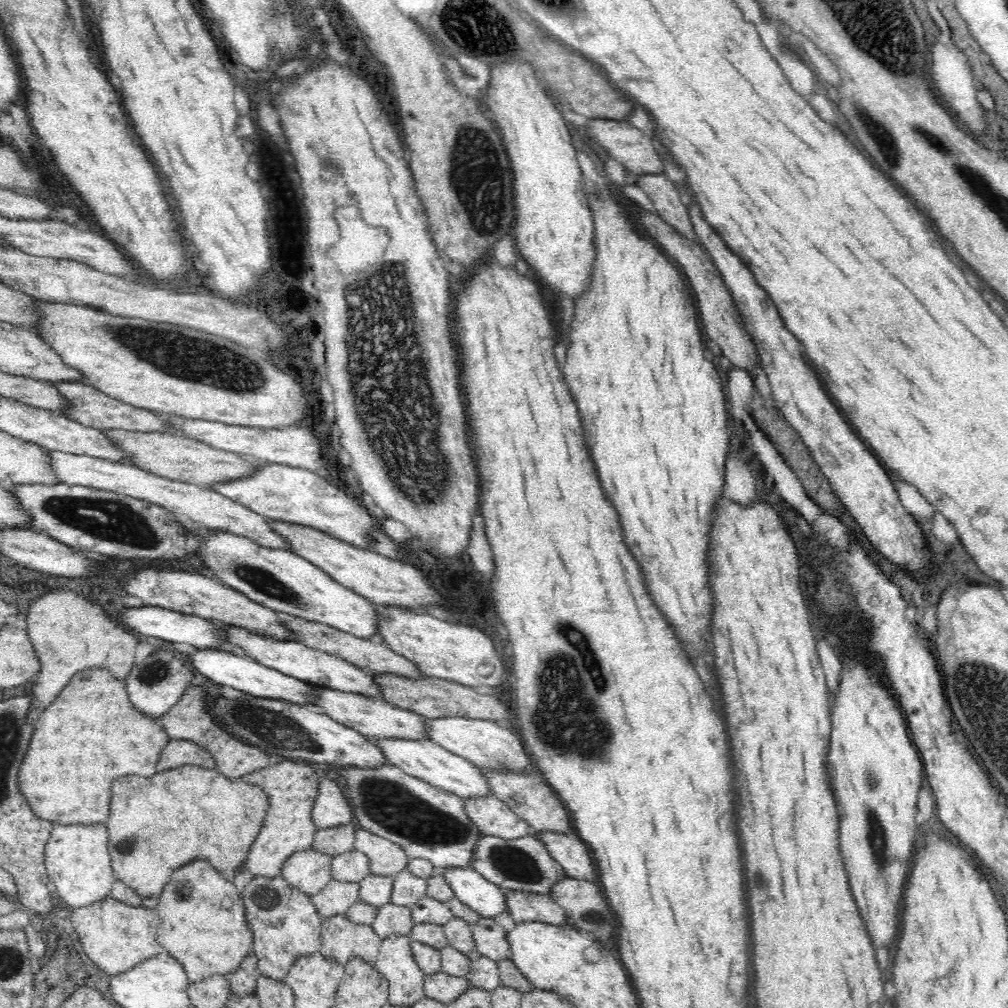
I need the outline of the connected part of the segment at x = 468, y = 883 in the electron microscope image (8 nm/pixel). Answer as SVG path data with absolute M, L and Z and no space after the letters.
M471 866L444 868L444 879L466 906L479 912L482 917L496 918L506 912L506 894L498 885L486 880Z

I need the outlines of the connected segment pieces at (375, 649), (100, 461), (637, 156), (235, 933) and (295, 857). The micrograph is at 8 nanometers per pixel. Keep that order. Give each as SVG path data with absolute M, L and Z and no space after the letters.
M282 615L282 623L287 626L287 629L297 637L304 646L319 650L320 652L327 652L332 656L339 656L354 664L358 668L365 669L370 674L395 674L396 676L403 676L404 678L411 678L418 680L425 676L424 673L418 670L417 664L408 660L398 652L388 649L383 643L374 642L371 639L362 639L344 633L336 628L331 628L319 622L311 622L311 620L303 620L297 616Z
M56 450L48 451L50 451L50 467L56 473L60 483L127 495L162 506L174 514L176 512L185 514L190 520L204 524L210 531L223 531L245 536L264 548L292 551L290 543L286 542L282 535L274 533L267 517L261 516L250 508L215 492L212 488L195 485L188 481L170 480L150 471L142 470L136 465L130 464L130 462L120 463L96 456L74 455Z
M590 118L586 124L588 137L600 143L610 158L621 162L628 172L640 174L660 174L664 172L664 162L656 152L650 136L636 128L631 120L600 120Z
M194 860L170 876L170 882L162 889L160 902L154 910L158 910L158 918L162 920L156 930L157 941L164 950L184 964L184 971L191 983L196 983L215 974L225 975L233 972L253 949L252 930L246 923L244 902L241 894L232 882L222 878L208 860Z
M312 848L294 852L282 865L281 875L287 883L306 894L320 892L332 878L332 855Z

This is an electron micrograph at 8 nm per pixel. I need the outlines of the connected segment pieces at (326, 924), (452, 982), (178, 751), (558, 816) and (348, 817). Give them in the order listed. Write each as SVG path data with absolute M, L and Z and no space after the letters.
M345 914L334 915L325 917L322 921L321 947L319 951L326 958L334 959L343 965L352 957L362 957L362 959L374 966L383 939L374 932L371 925L356 924L354 921L348 920Z
M442 971L426 974L423 990L429 997L444 1004L457 1000L463 992L470 989L466 977L451 976Z
M171 739L161 750L156 764L158 773L182 765L192 764L202 768L215 769L216 761L205 748L191 740Z
M481 771L488 779L490 792L505 802L514 814L523 818L532 828L533 832L556 832L558 834L574 834L571 814L553 789L538 779L536 775L522 773L522 771Z
M321 777L318 786L318 796L312 806L312 822L317 829L332 828L336 825L353 821L353 808L342 795L339 781L332 781Z

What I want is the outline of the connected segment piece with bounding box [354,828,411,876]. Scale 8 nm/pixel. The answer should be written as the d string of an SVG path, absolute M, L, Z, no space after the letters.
M362 828L356 831L354 849L368 856L370 872L382 876L406 869L411 859L401 846Z

